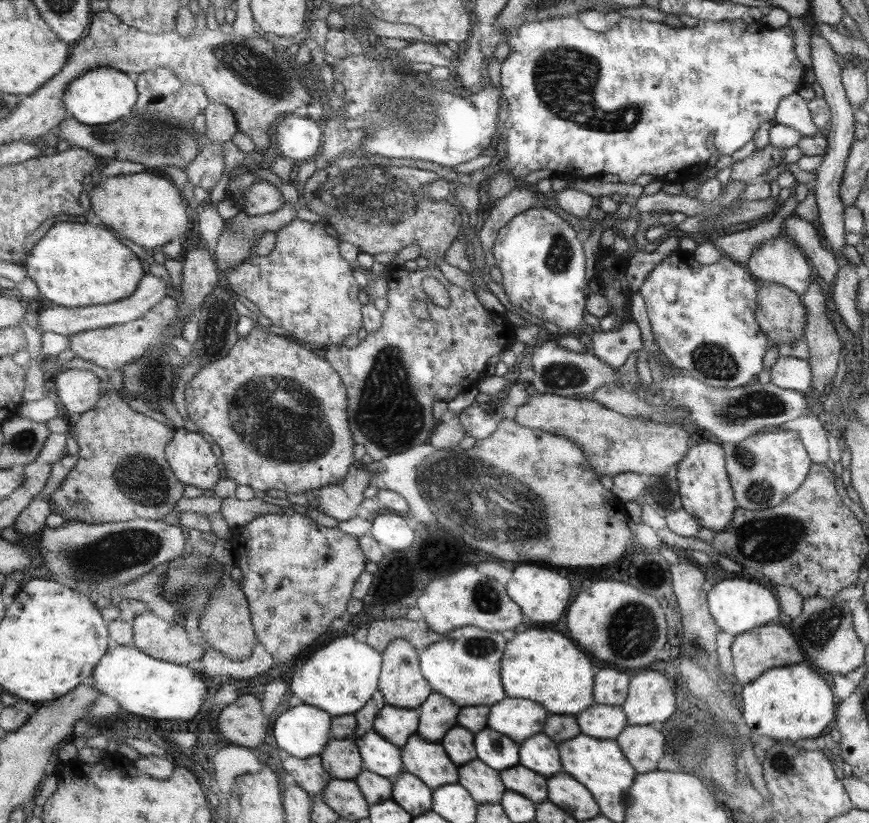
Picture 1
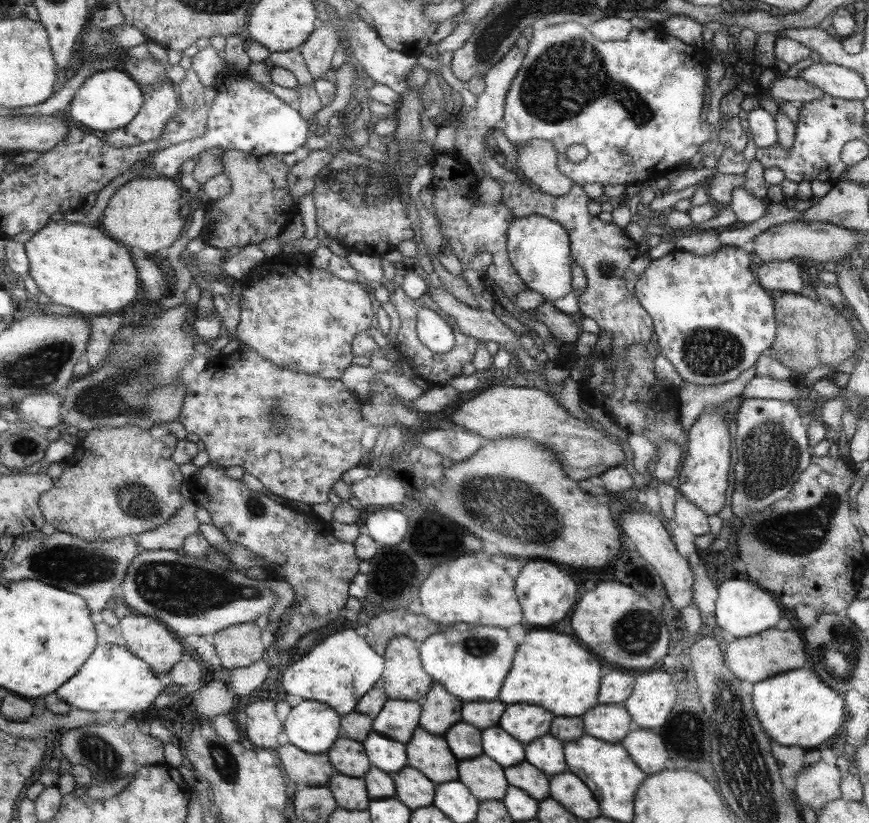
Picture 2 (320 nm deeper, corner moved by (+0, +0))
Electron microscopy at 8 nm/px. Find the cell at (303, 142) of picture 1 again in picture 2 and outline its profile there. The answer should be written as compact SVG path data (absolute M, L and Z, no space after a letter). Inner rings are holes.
M227 66L215 87L217 93L210 107L206 133L202 137L161 149L152 156L152 166L159 177L179 176L181 166L187 160L196 159L199 154L208 150L221 152L237 149L253 155L281 156L305 146L307 137L311 134L307 119L299 109L291 108L290 104L277 98L263 85L243 78Z

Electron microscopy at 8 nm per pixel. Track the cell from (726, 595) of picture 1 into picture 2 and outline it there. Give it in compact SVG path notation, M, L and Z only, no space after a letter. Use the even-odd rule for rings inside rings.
M727 580L719 586L712 613L717 626L738 639L751 636L751 634L759 634L765 628L773 628L781 616L781 608L765 590L757 588L755 584L745 582L745 580Z

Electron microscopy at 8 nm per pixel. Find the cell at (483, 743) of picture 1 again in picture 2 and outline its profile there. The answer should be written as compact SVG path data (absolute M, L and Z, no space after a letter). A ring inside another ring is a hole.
M497 726L483 730L483 750L487 750L487 756L505 768L518 765L525 760L523 744L519 744L515 738L511 738Z

